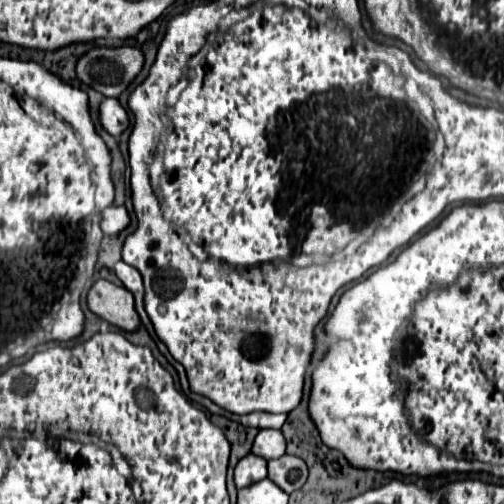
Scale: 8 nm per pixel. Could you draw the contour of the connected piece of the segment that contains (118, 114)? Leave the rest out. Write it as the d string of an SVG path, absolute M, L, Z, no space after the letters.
M105 98L105 100L101 102L99 118L101 118L101 126L103 126L111 136L119 136L119 134L129 126L127 112L125 112L125 108L119 104L119 100L115 100L115 98Z

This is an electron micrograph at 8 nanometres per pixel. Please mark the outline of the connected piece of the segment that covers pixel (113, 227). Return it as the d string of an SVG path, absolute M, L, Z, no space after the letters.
M109 206L101 212L103 234L119 234L127 226L129 226L129 214L125 206Z

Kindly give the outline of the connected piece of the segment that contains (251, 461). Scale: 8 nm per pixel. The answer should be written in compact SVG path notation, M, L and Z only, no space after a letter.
M257 454L243 456L235 466L235 486L237 490L247 488L259 480L267 478L267 462Z

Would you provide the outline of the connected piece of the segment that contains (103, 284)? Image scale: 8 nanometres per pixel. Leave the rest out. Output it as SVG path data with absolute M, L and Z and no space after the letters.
M99 278L89 294L87 294L87 306L93 314L107 320L109 324L119 326L121 330L137 330L139 316L135 312L133 296L123 288L109 280Z

